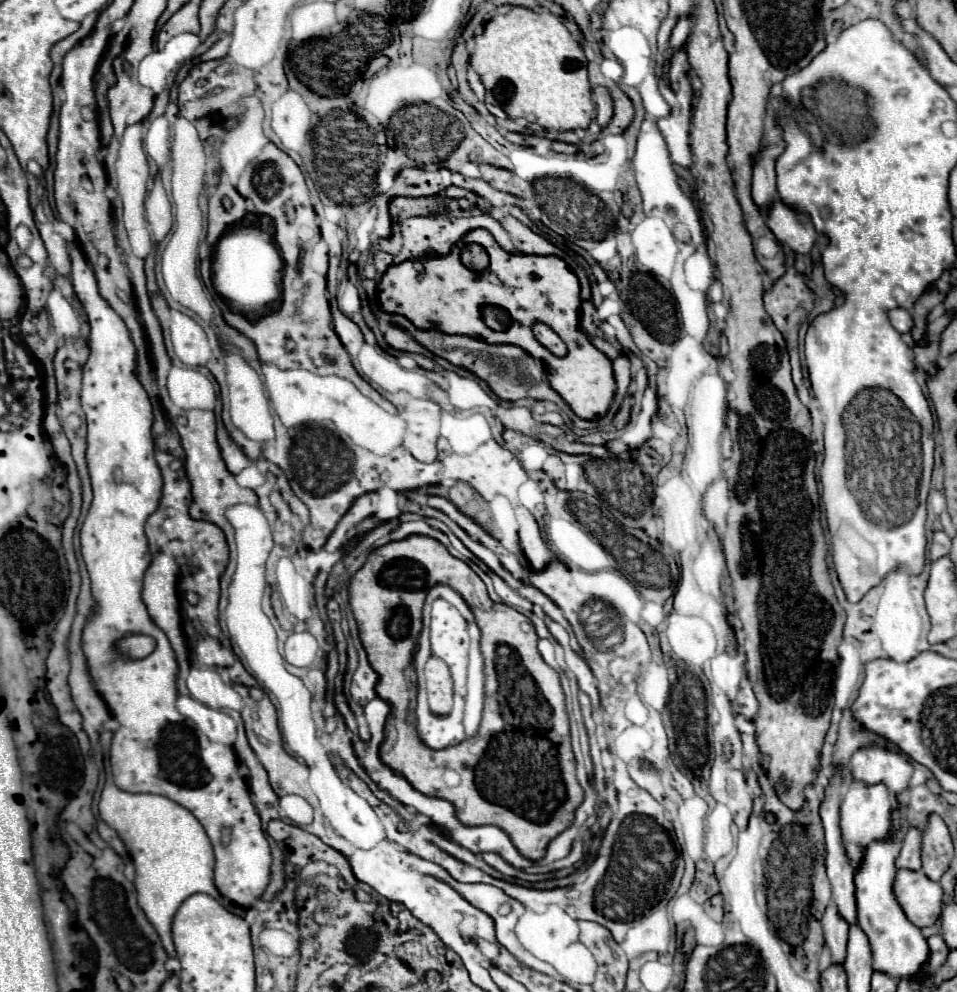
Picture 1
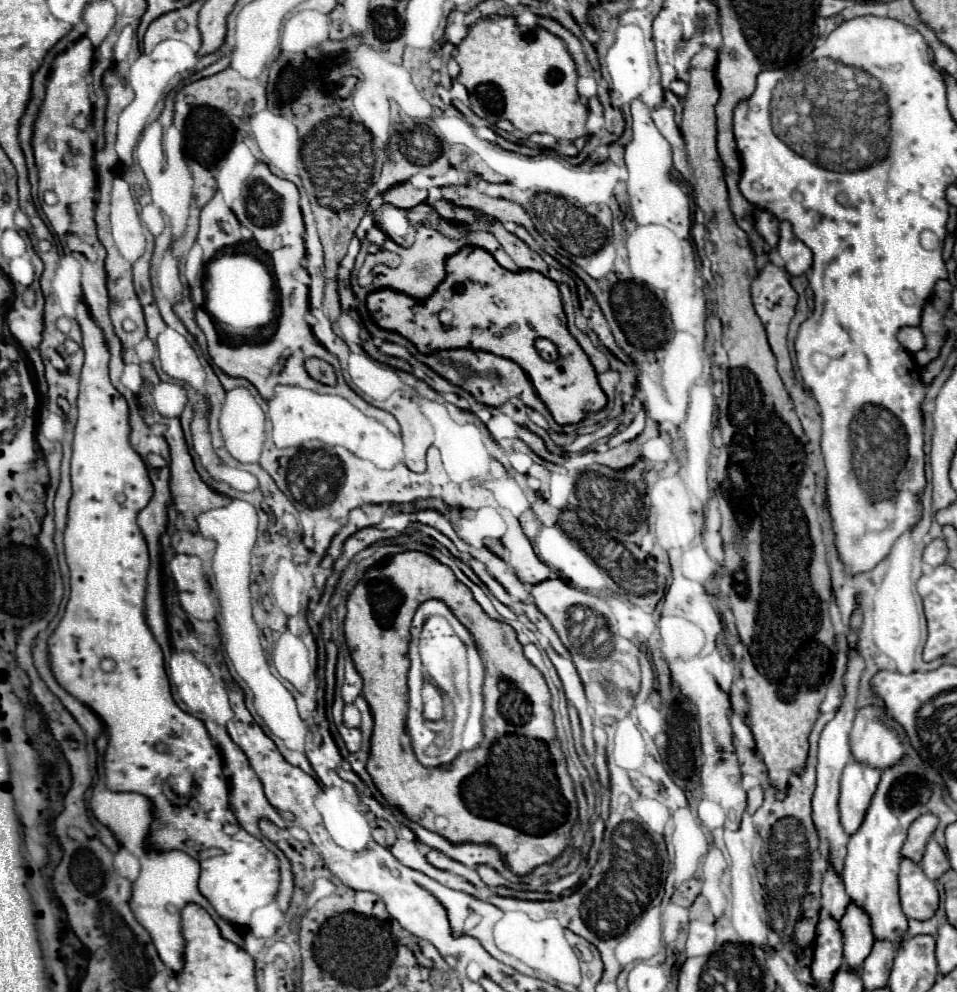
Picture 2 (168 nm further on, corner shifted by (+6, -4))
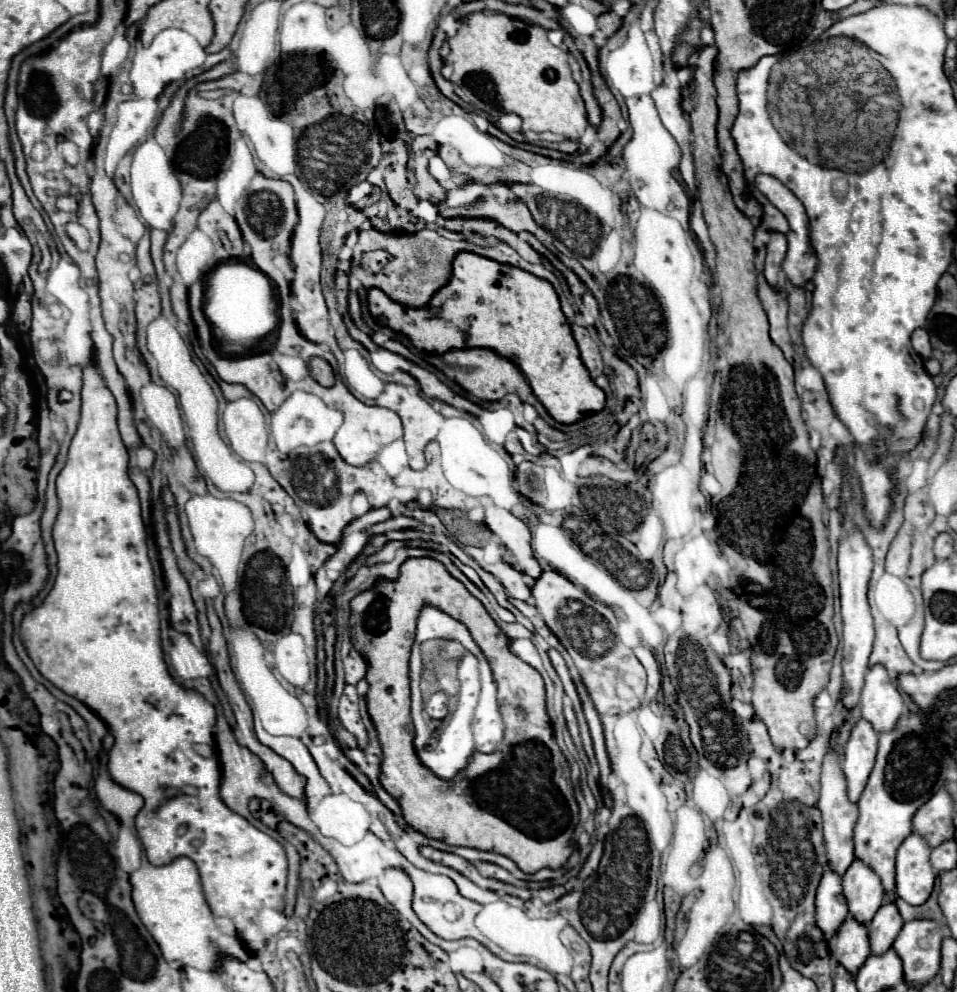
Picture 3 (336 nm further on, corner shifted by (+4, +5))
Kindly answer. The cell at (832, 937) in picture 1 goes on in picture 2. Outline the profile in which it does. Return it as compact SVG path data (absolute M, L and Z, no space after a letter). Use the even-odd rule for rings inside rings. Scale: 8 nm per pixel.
M828 869L822 883L822 915L832 915L832 919L840 921L848 903L850 899L844 891L842 879L832 869Z

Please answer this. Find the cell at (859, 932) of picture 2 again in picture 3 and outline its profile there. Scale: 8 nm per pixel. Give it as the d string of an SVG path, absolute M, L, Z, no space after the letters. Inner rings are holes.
M854 858L842 876L842 882L850 914L868 926L884 902L884 888L878 874L874 874L874 870L870 870L870 866L866 866L862 860Z

